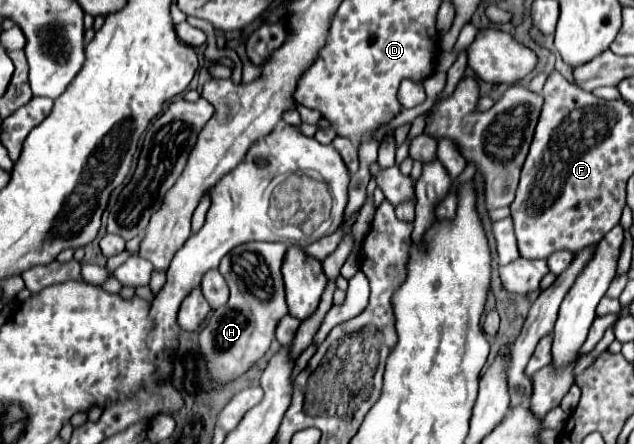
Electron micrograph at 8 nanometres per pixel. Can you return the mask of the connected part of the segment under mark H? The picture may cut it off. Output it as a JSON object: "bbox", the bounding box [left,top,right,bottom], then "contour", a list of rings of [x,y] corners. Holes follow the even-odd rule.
{"bbox":[199,242,287,384],"contour":[[[247,242],[243,246],[237,246],[221,260],[219,272],[225,278],[227,286],[231,288],[231,298],[223,308],[217,308],[213,312],[209,324],[199,334],[199,344],[209,364],[211,378],[215,382],[223,384],[235,380],[237,376],[247,372],[249,366],[255,364],[269,350],[269,344],[275,336],[275,326],[287,314],[283,278],[281,278],[281,262],[285,250],[287,246],[283,246],[283,242],[281,244]],[[263,272],[273,272],[273,282]],[[253,276],[257,276],[263,282],[263,286],[271,286],[271,296],[267,300],[259,300],[251,292],[251,286],[255,284]]]}

